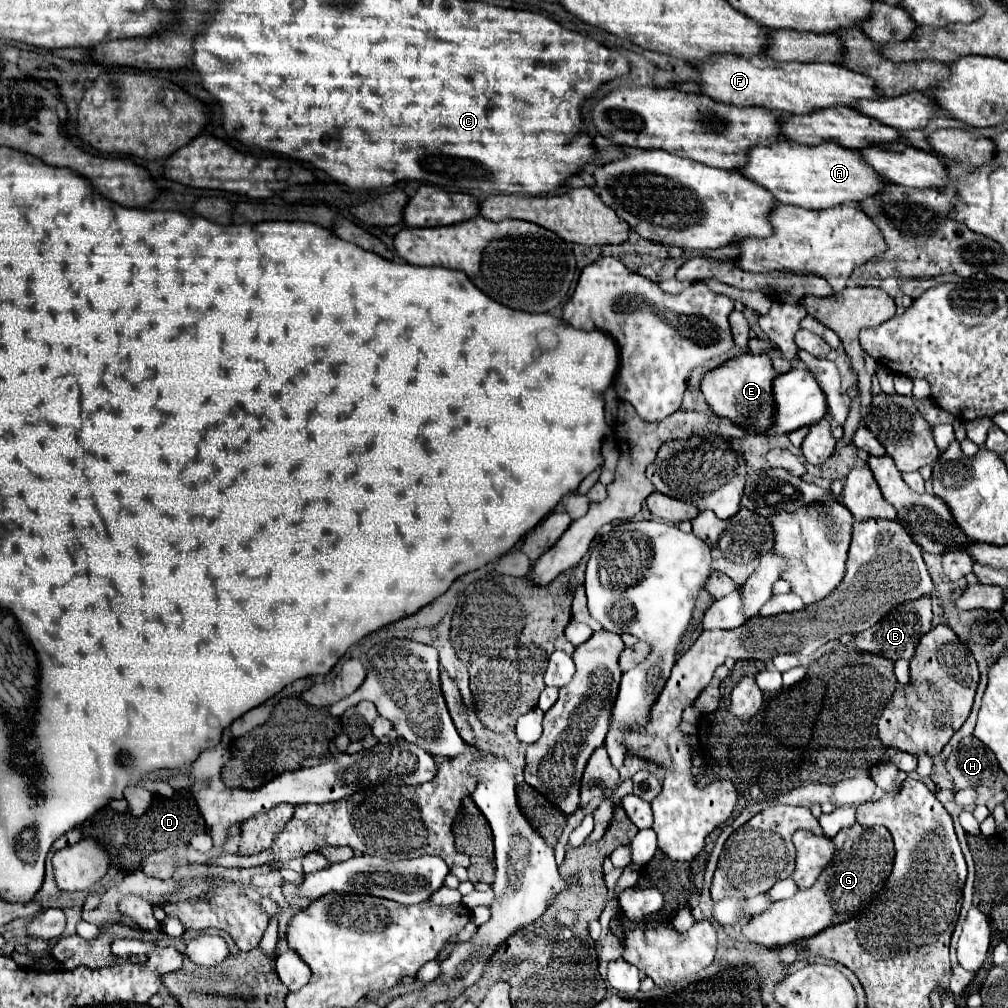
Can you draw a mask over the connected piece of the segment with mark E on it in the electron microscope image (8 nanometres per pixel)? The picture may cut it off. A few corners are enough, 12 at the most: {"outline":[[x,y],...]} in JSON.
{"outline":[[743,353],[707,373],[715,415],[767,435],[775,417],[773,363]]}

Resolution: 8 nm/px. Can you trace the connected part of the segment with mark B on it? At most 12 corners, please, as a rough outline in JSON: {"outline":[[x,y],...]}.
{"outline":[[931,599],[887,613],[855,637],[863,653],[911,659],[931,629]]}

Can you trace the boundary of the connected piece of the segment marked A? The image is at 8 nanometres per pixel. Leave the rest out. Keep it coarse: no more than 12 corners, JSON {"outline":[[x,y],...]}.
{"outline":[[835,143],[755,145],[737,169],[777,203],[829,209],[883,185]]}

